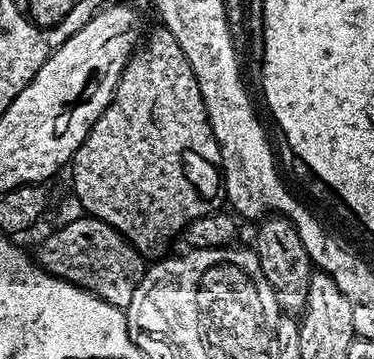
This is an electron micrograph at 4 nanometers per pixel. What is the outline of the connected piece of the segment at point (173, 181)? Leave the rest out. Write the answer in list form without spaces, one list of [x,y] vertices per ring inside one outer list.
[[[157,26],[157,29],[148,36],[149,33],[144,37],[140,47],[134,51],[133,57],[127,62],[127,66],[117,83],[113,100],[107,106],[107,110],[103,110],[99,122],[95,122],[95,126],[87,134],[83,146],[79,146],[79,150],[73,156],[71,161],[71,169],[73,168],[71,192],[79,198],[79,202],[82,203],[84,211],[89,216],[101,219],[112,226],[119,235],[122,235],[125,240],[136,247],[145,258],[157,258],[160,257],[157,255],[168,246],[169,239],[176,232],[178,235],[189,224],[204,216],[214,215],[222,207],[225,200],[225,178],[221,174],[221,147],[209,125],[209,115],[201,97],[199,82],[195,78],[195,74],[183,54],[183,50],[179,46],[179,42],[175,42],[173,35],[163,26]]]

